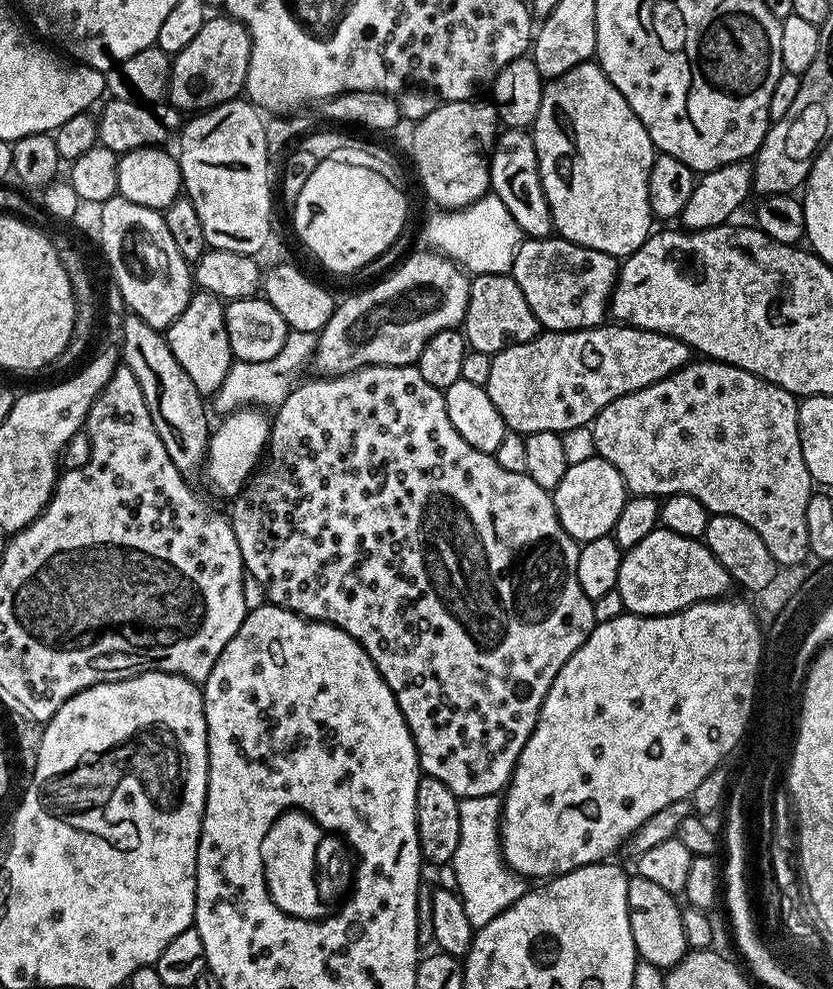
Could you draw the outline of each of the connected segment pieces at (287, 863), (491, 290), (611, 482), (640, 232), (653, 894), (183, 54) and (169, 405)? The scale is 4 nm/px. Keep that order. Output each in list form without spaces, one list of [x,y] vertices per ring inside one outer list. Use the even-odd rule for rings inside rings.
[[[304,810],[304,814],[280,818],[282,822],[274,822],[268,826],[264,838],[258,844],[260,852],[260,864],[262,864],[262,884],[264,892],[272,894],[278,904],[294,914],[300,916],[312,916],[320,912],[320,906],[316,904],[316,892],[314,884],[310,882],[310,868],[312,868],[312,854],[318,840],[318,830],[310,820],[304,816],[310,816],[310,810]]]
[[[490,272],[471,277],[462,331],[471,351],[495,354],[504,348],[530,342],[542,329],[534,310],[530,310],[530,302],[526,302],[526,294],[522,294],[512,275]]]
[[[594,455],[586,458],[586,462],[569,464],[566,474],[562,474],[562,482],[558,482],[558,486],[550,495],[554,510],[558,514],[558,522],[562,522],[562,530],[566,530],[572,540],[583,542],[611,533],[630,493],[624,487],[622,474],[618,474],[618,470],[610,466],[610,462]]]
[[[579,64],[566,74],[549,79],[544,86],[542,106],[538,106],[536,121],[530,131],[534,138],[534,150],[538,154],[542,190],[550,206],[552,227],[559,239],[617,258],[627,258],[638,250],[638,246],[647,242],[654,231],[648,179],[650,166],[656,161],[658,153],[652,147],[646,126],[642,126],[634,110],[630,110],[626,98],[622,98],[610,78],[606,78],[599,64]]]
[[[633,875],[626,890],[630,934],[634,934],[636,955],[643,963],[667,970],[673,968],[690,949],[686,942],[686,930],[682,930],[682,904],[673,893],[662,890],[662,886],[650,882],[650,878]]]
[[[227,14],[219,15],[209,15],[198,35],[171,57],[166,100],[173,108],[179,108],[181,113],[203,112],[206,108],[237,99],[244,92],[252,39],[242,22]]]
[[[131,314],[125,317],[124,325],[120,328],[121,349],[119,348],[123,367],[130,369],[134,378],[138,378],[138,386],[142,386],[142,398],[146,398],[154,430],[158,430],[158,438],[162,438],[162,446],[166,446],[170,462],[178,466],[185,478],[193,478],[199,472],[201,475],[206,464],[210,435],[209,409],[206,407],[205,397],[198,386],[190,382],[186,370],[178,366],[178,358],[174,358],[174,350],[170,350],[167,335],[154,326],[146,326],[142,318]]]

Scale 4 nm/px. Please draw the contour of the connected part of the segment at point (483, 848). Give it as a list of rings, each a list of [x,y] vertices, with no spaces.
[[[484,795],[482,798],[462,798],[459,804],[459,822],[461,833],[458,847],[450,865],[454,876],[454,888],[466,918],[473,929],[490,922],[504,909],[508,909],[528,890],[527,881],[518,876],[504,863],[500,853],[499,821],[502,800],[499,795]]]

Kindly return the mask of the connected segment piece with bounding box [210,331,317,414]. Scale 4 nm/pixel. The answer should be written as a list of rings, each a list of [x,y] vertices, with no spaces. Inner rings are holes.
[[[289,331],[282,350],[278,350],[274,358],[266,358],[266,362],[236,360],[230,366],[220,389],[211,397],[211,407],[221,408],[221,413],[224,414],[231,414],[241,408],[253,406],[260,410],[280,408],[297,383],[296,375],[303,370],[304,364],[306,368],[311,361],[312,353],[316,351],[316,337],[317,333],[314,332]]]

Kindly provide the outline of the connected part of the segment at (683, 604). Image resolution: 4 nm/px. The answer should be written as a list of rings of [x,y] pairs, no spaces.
[[[657,526],[650,534],[646,534],[646,538],[642,538],[642,542],[638,542],[638,546],[627,549],[621,555],[616,589],[618,594],[622,594],[624,607],[631,615],[668,616],[671,612],[680,612],[683,608],[690,607],[691,604],[701,604],[703,600],[727,597],[728,587],[733,587],[733,584],[734,581],[730,574],[726,574],[722,562],[718,562],[718,558],[710,554],[710,550],[703,542],[691,540],[682,534],[674,534]]]

